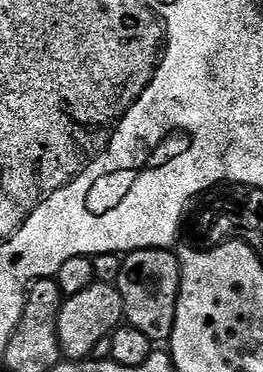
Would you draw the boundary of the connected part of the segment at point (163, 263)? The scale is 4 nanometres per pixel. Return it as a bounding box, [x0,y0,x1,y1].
[114,249,180,341]

